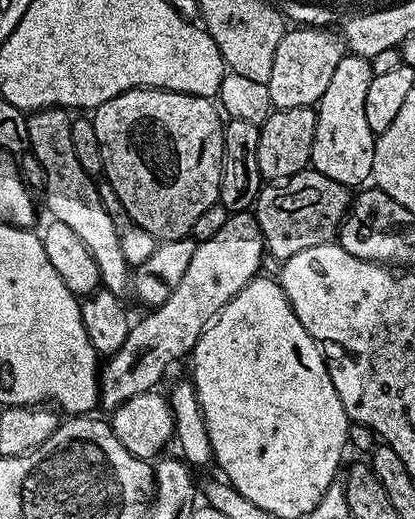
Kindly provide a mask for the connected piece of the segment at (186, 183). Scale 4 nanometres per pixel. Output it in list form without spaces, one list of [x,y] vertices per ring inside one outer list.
[[[128,90],[124,94],[114,96],[114,100],[106,100],[106,104],[96,107],[90,118],[94,124],[94,132],[98,132],[98,144],[102,144],[102,160],[104,161],[103,177],[112,185],[114,192],[118,192],[118,200],[126,208],[135,225],[150,232],[157,240],[178,240],[189,237],[193,233],[196,221],[207,212],[211,206],[217,205],[220,196],[220,169],[222,168],[222,136],[224,122],[217,103],[212,98],[199,98],[193,94],[179,94],[173,90]]]

